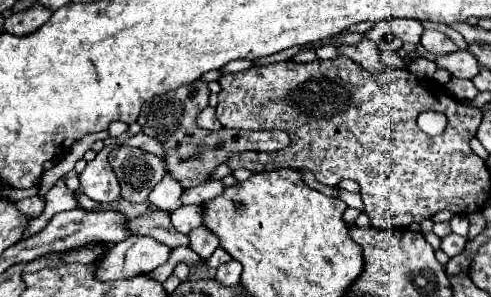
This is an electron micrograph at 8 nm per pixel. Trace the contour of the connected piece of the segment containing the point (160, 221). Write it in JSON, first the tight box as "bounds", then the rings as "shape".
{"bounds":[130,211,190,249],"shape":[[[154,211],[140,219],[130,219],[130,229],[138,235],[150,235],[160,243],[166,243],[170,249],[190,247],[190,239],[184,233],[178,233],[170,223],[170,213]]]}

